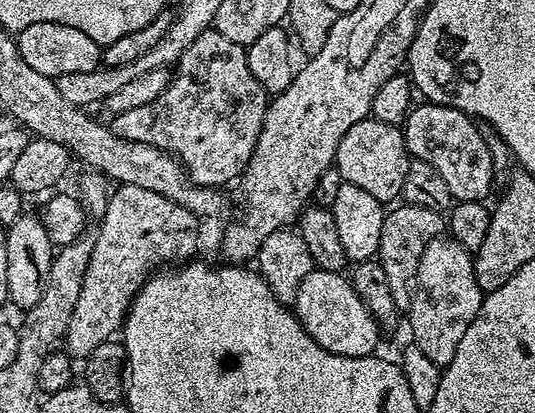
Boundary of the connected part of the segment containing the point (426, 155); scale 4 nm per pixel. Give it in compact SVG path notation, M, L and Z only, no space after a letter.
M428 101L418 102L403 124L405 147L410 156L427 161L427 165L435 165L457 201L484 200L484 195L493 187L493 155L480 129L474 116Z

